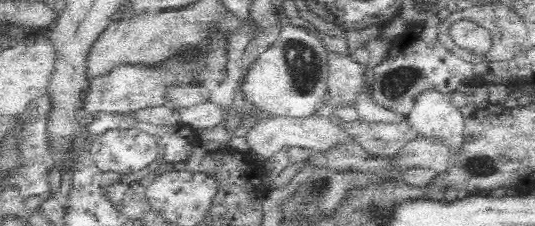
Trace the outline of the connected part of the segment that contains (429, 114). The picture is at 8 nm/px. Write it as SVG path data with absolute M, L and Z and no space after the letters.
M434 91L421 94L407 116L417 137L440 143L450 151L453 160L464 148L465 119L447 95Z

